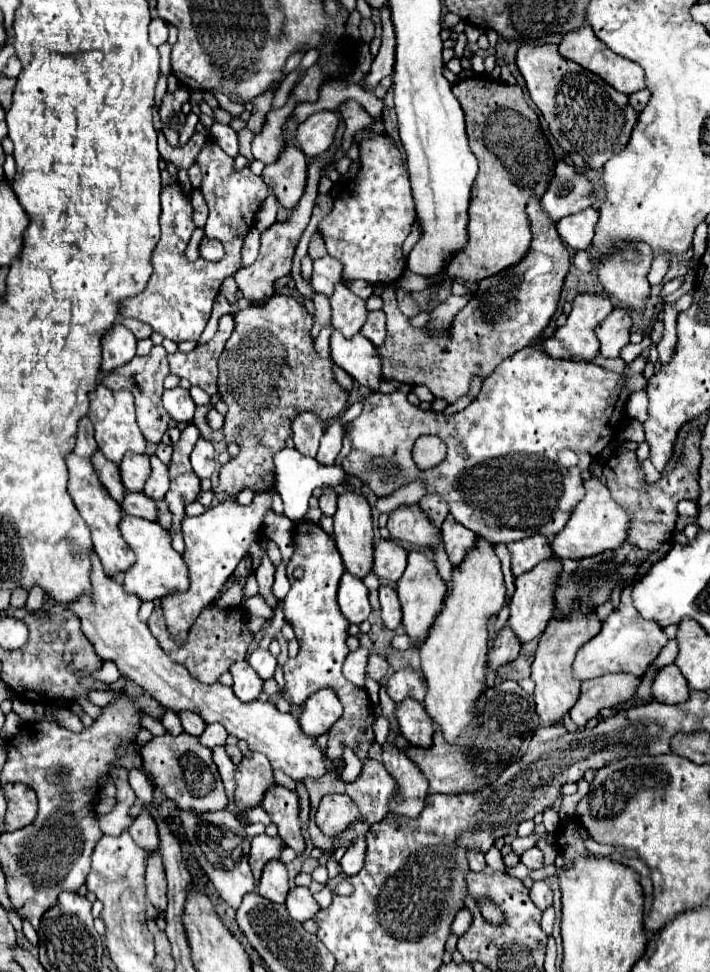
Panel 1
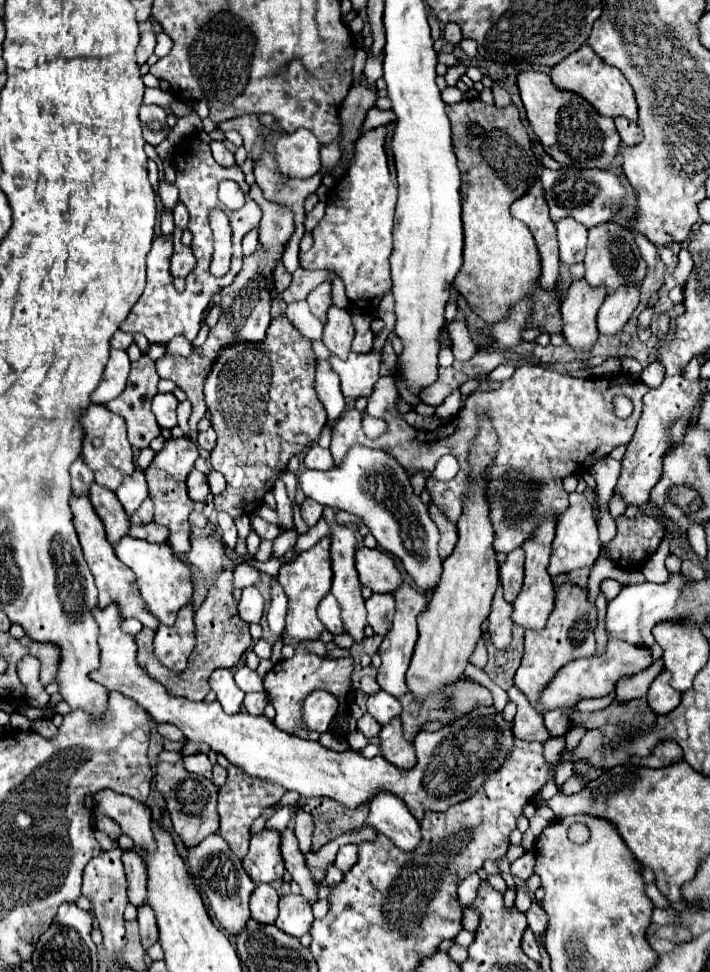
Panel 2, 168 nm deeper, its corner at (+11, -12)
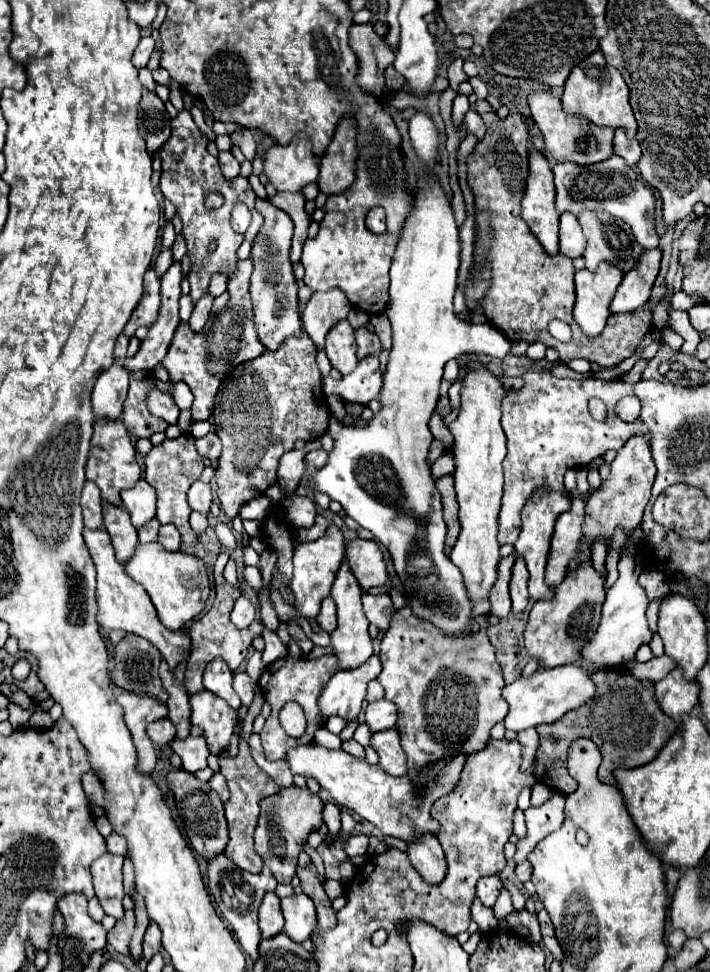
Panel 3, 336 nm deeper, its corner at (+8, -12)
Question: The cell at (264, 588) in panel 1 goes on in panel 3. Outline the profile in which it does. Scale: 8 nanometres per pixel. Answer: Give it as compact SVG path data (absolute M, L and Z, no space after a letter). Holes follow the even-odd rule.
M240 596L234 604L234 610L230 614L230 620L236 628L248 628L252 622L254 622L254 616L256 616L256 608L254 604L246 598L246 596Z

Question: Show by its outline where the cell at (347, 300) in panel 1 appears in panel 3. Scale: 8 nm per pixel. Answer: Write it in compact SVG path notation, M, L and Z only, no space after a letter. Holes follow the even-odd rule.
M348 320L338 322L338 326L334 326L334 330L330 330L330 334L326 336L326 356L332 362L332 366L342 374L350 374L356 364L352 362L352 346L356 348L356 340L354 340L354 330L348 324Z

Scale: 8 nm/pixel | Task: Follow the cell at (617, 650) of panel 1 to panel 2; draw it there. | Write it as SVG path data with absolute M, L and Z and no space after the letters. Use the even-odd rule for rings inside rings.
M609 636L609 642L607 642L607 648L603 654L591 656L591 658L579 658L579 660L569 662L567 666L563 666L557 672L557 676L549 682L549 686L543 690L541 704L545 710L553 710L559 706L573 708L581 698L607 696L609 692L615 690L615 684L619 678L637 674L637 672L649 668L651 664L653 664L653 656L651 656L649 648L629 644L625 640L619 640L617 636Z

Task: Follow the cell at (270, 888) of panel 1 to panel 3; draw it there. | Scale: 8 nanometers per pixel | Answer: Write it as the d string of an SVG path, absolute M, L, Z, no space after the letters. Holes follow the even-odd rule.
M270 892L266 894L262 906L260 906L260 934L262 938L274 938L282 932L284 918L280 910L280 898Z

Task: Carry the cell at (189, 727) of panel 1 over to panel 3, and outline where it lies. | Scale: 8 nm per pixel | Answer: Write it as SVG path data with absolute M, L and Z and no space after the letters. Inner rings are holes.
M164 718L146 726L146 734L156 746L166 746L176 736L176 730L174 730L174 724L168 718Z

